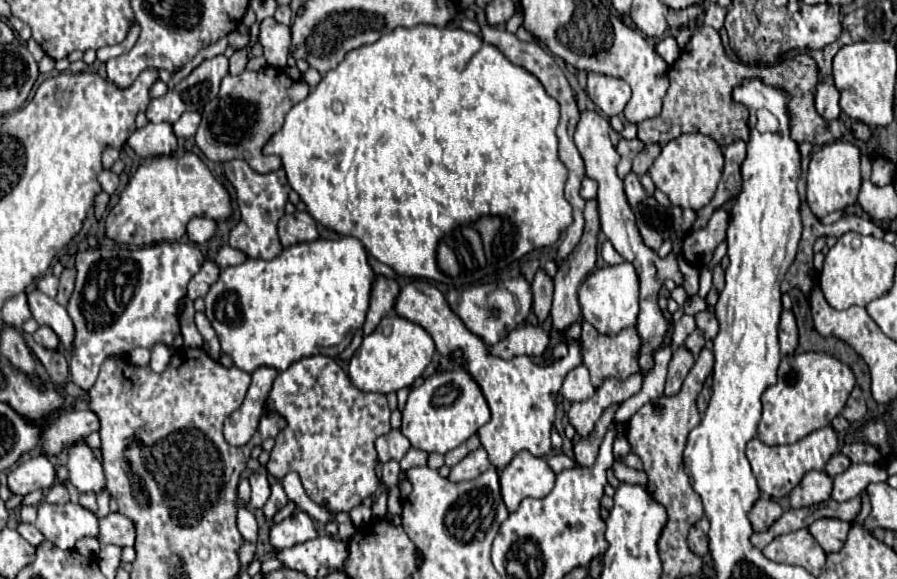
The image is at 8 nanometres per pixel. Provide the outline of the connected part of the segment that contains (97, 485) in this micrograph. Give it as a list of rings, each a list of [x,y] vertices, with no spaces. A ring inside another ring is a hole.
[[[81,440],[77,446],[69,446],[69,480],[79,492],[99,494],[105,490],[105,474],[101,462],[93,456],[91,448]]]

